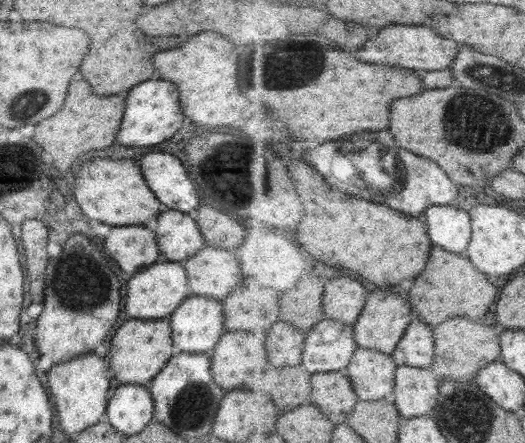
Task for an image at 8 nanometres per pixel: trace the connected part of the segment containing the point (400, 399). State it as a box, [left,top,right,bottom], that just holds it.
[395,365,442,417]

